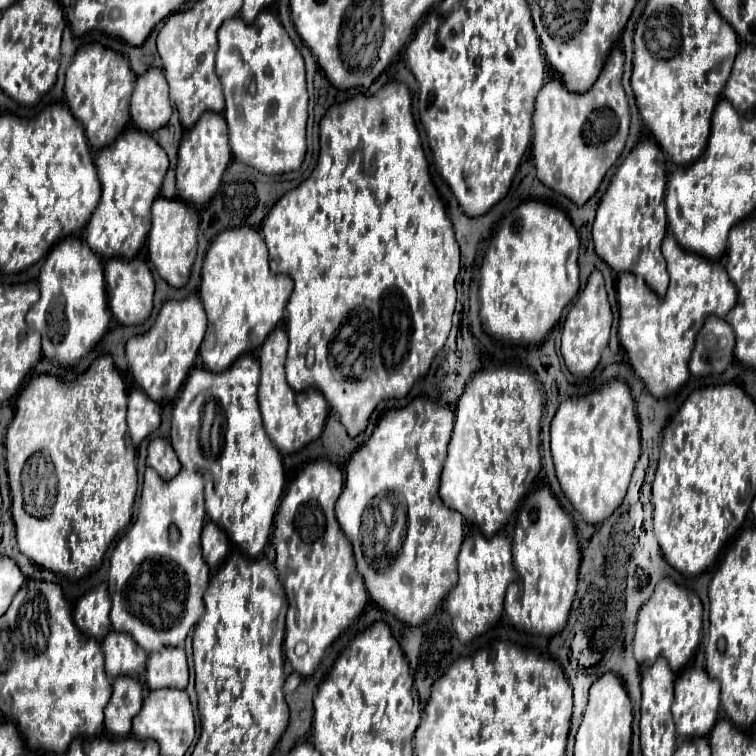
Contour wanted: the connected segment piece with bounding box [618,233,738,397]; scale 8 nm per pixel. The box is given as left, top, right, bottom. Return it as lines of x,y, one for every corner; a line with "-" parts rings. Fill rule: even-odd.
668,233
662,243
662,255
670,275
670,285
662,299
648,285
642,285
642,279
630,271
622,273
618,279
620,343
628,353
636,375
654,397
666,397
686,383
690,375
688,359
694,349
694,339
706,317
726,317
738,297
734,283
730,277
726,277
726,269
720,265
720,261
710,263
704,257
682,253
682,247
674,241
672,233

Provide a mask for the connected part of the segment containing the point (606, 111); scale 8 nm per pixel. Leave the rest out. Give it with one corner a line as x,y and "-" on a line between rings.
614,47
608,53
608,59
606,59
596,83
586,93
568,91
562,77
556,75
540,89
540,93
536,97
536,111
532,117
532,127
534,127
532,155
534,155
536,175
546,187
566,195
576,205
584,205
598,191
606,171
618,161
618,157
626,145
628,127
630,127
630,109
628,109
626,93
622,89
622,67
624,67
624,53

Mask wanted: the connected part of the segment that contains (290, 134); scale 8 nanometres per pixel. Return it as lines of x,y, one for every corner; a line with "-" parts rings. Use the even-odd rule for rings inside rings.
262,11
252,25
244,23
240,17
226,19
218,31
220,39
216,55
216,73
220,77
226,99
224,117
230,129
230,147
234,157
238,161
246,161
246,165
262,169
262,173
296,171
306,155
306,119
308,119
306,73
300,51
294,47
280,19
270,11
-
252,77
256,77
256,93
250,93

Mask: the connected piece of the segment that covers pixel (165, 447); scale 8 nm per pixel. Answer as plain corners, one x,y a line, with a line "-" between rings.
156,437
148,445
148,465
162,477
170,479
180,471
180,461
168,439

